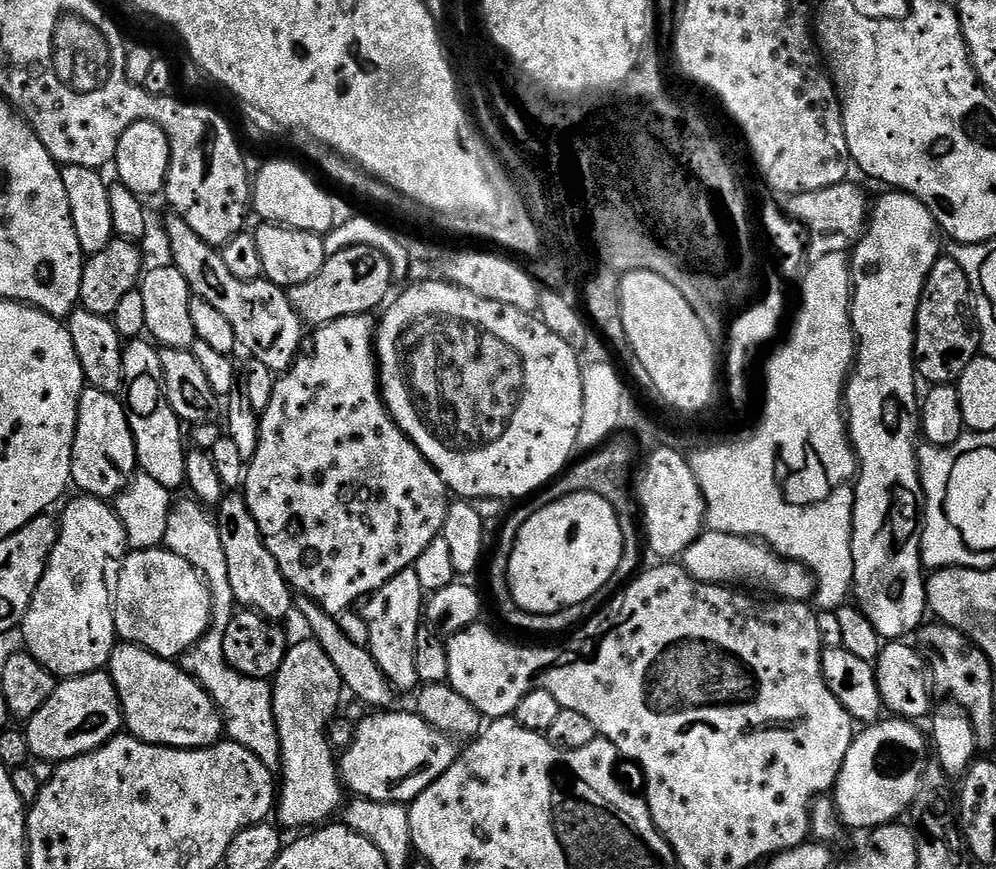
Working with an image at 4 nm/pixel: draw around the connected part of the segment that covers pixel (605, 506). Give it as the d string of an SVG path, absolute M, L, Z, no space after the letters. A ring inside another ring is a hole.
M593 492L570 494L553 504L537 507L536 513L524 523L522 530L518 530L514 550L508 559L506 587L512 591L516 605L530 614L545 616L561 612L564 608L586 602L591 596L596 596L598 590L613 583L623 549L622 526L614 506Z

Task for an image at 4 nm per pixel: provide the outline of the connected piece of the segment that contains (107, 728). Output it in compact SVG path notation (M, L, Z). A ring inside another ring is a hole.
M101 670L61 679L50 694L50 702L26 721L26 735L35 759L59 762L100 748L116 737L123 724L118 690L107 671Z

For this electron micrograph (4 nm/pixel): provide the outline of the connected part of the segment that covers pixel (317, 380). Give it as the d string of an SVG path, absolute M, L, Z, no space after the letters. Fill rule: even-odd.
M365 314L362 316L347 316L346 318L338 318L329 324L319 325L315 329L316 332L311 333L310 348L312 344L312 352L305 351L303 354L297 356L295 362L292 363L292 368L289 372L283 373L277 379L274 386L274 394L270 398L270 406L266 406L266 410L260 416L260 441L258 442L258 450L254 454L252 460L247 461L246 471L244 474L244 486L242 495L244 501L250 506L250 514L254 514L254 522L258 522L258 530L264 539L266 550L270 550L270 554L274 554L274 562L278 562L278 566L282 570L282 574L288 579L288 585L292 587L300 596L308 596L314 602L318 602L318 606L322 606L322 610L326 610L331 616L339 618L342 613L349 611L353 607L355 600L363 601L365 598L372 595L386 582L390 582L390 578L394 578L394 574L398 574L402 570L413 567L418 558L418 554L422 554L422 550L426 550L426 546L430 546L430 542L434 542L436 537L441 535L444 531L444 523L446 522L446 514L448 513L448 506L450 503L450 493L446 482L442 482L442 478L438 474L438 470L434 470L434 466L430 466L430 462L418 450L418 446L414 446L414 442L410 442L410 438L401 430L392 420L392 415L388 413L388 408L384 404L384 398L380 391L380 369L376 363L376 330L378 327L378 320L375 315Z

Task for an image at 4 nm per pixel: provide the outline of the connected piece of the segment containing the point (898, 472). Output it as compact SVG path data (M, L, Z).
M885 191L885 196L880 201L873 203L866 225L866 231L850 252L850 271L852 274L852 330L856 333L856 358L854 367L849 375L848 383L844 385L844 408L846 409L846 423L848 435L852 442L852 449L856 451L858 461L858 475L856 477L856 497L852 507L852 557L854 558L854 570L850 577L852 588L856 591L855 603L860 611L870 618L870 626L878 630L881 641L900 642L908 635L915 633L925 623L926 609L928 607L928 595L924 589L926 583L926 569L923 560L920 559L920 546L922 543L922 500L920 487L920 457L918 455L918 441L921 439L920 430L920 405L921 397L916 396L916 315L922 298L922 290L934 262L942 255L940 249L941 237L938 235L938 225L932 216L932 211L918 198L914 198L909 192Z

